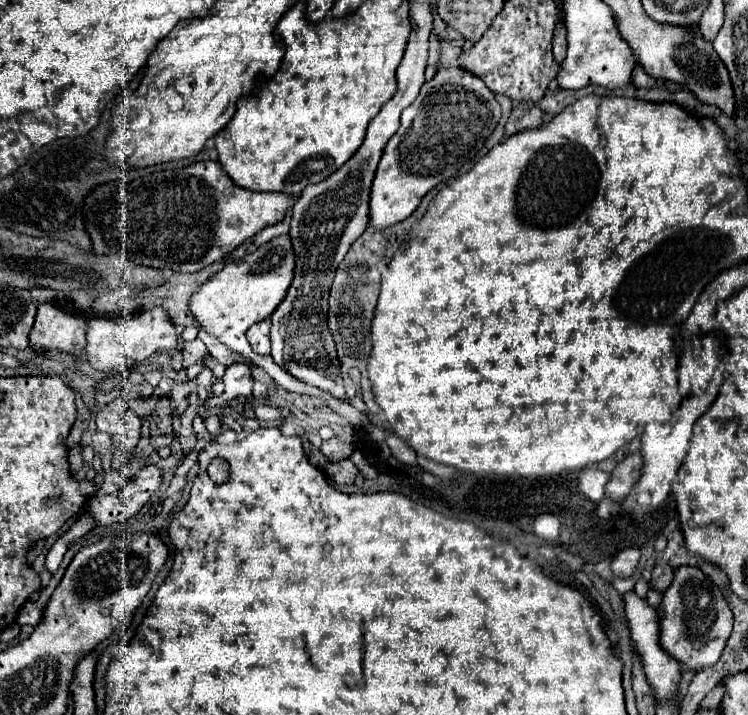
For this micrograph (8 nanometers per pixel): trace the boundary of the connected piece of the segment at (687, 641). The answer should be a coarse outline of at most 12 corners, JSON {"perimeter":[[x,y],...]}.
{"perimeter":[[680,566],[658,606],[662,650],[714,666],[732,632],[722,592]]}

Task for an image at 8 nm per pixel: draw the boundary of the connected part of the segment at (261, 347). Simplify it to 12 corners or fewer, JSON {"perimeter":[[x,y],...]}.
{"perimeter":[[270,320],[248,328],[246,336],[256,354],[270,354]]}

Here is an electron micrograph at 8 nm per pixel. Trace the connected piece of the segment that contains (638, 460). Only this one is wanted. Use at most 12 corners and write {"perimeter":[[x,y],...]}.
{"perimeter":[[640,454],[626,456],[606,484],[606,498],[624,500],[642,468]]}

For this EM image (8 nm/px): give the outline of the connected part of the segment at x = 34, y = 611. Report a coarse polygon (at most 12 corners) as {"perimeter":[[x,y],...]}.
{"perimeter":[[26,602],[18,612],[18,624],[36,624],[42,608]]}

